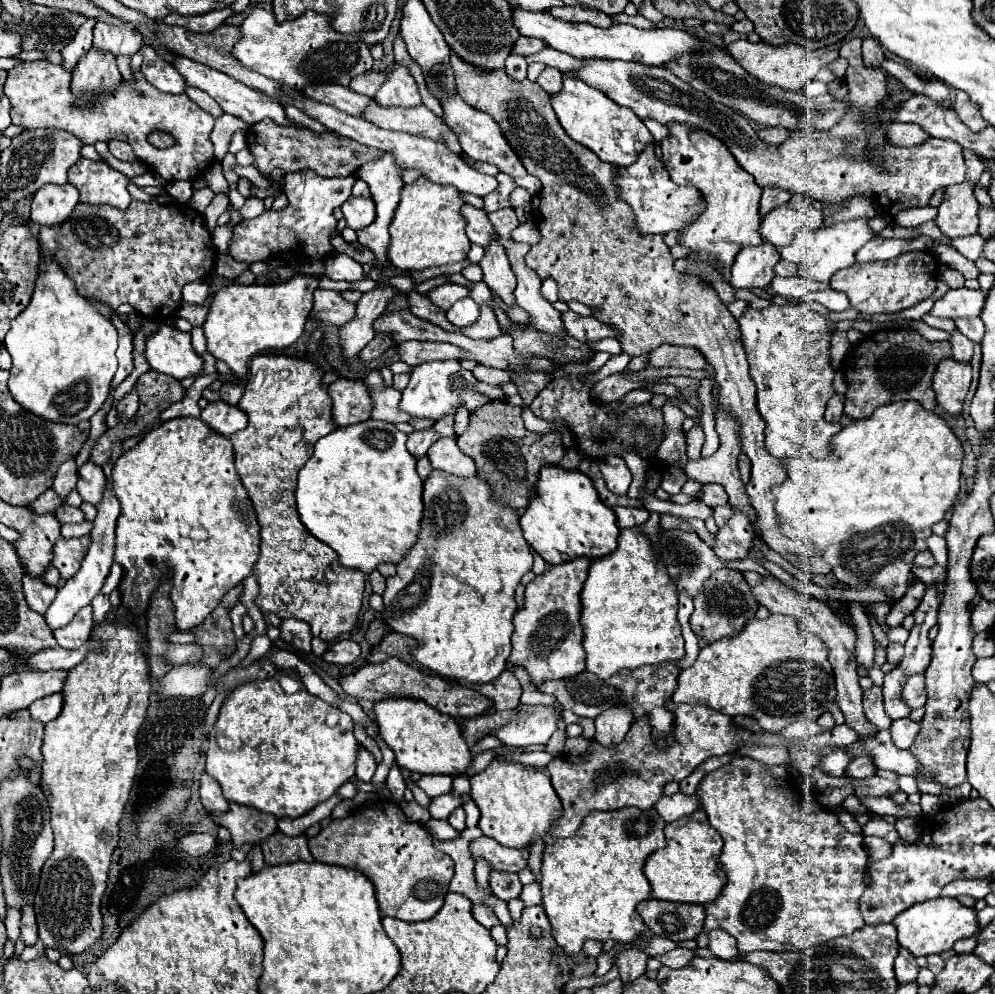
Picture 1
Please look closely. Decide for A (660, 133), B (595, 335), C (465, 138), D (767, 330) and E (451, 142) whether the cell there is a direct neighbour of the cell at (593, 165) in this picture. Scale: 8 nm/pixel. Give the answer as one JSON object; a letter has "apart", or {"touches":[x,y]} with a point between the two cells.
{"A":"apart","B":{"touches":[611,324]},"C":{"touches":[497,126]},"D":{"touches":[755,393]},"E":"apart"}

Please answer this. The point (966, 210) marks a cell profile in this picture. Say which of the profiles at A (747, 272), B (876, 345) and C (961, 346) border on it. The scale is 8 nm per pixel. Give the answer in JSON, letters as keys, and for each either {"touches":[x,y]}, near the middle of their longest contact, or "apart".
{"A":"apart","B":"apart","C":"apart"}

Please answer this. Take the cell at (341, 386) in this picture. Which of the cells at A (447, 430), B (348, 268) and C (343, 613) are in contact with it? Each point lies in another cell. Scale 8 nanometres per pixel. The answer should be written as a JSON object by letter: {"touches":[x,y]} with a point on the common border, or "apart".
{"A":"apart","B":"apart","C":{"touches":[331,406]}}

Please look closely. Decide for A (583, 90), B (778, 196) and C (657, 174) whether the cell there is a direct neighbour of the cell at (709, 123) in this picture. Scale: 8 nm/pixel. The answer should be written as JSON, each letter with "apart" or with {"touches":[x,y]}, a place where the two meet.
{"A":{"touches":[606,95]},"B":{"touches":[780,187]},"C":"apart"}

